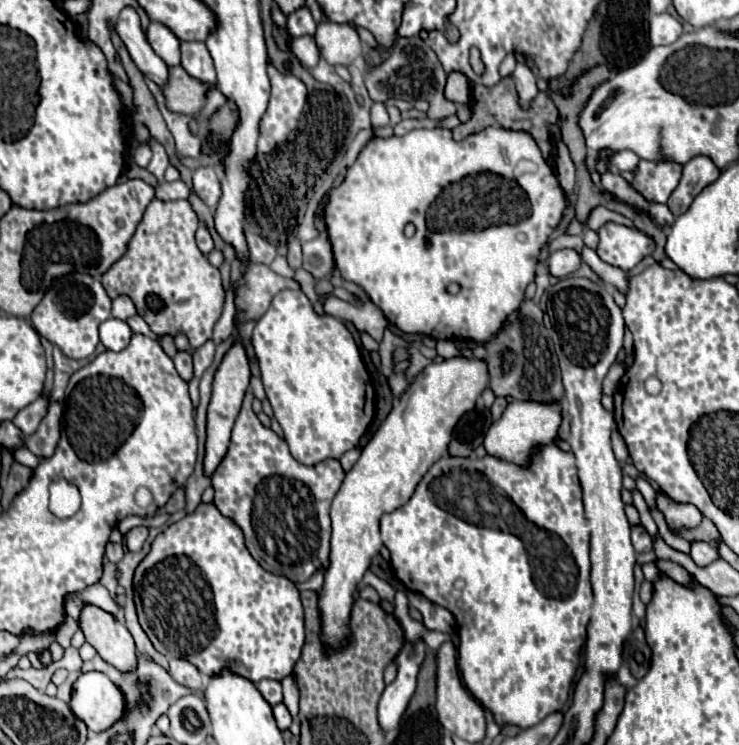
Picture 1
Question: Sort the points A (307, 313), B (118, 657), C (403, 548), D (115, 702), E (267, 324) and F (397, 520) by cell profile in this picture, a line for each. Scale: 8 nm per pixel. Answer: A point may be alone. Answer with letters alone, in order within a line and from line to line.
A E
B
C F
D

